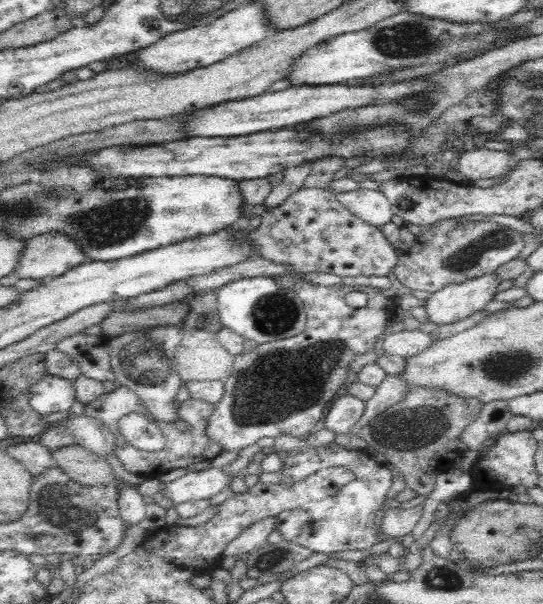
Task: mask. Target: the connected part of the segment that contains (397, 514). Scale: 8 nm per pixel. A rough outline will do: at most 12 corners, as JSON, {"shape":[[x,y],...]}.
{"shape":[[423,503],[389,508],[379,525],[383,539],[412,533]]}

